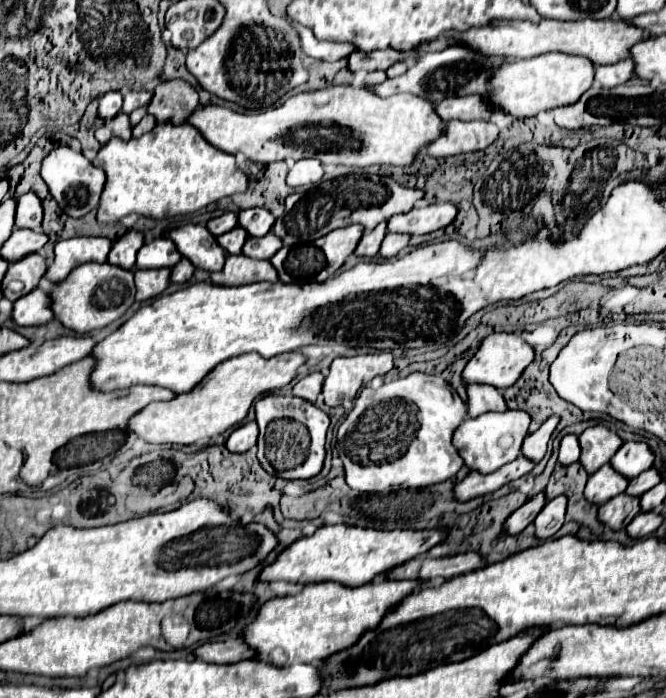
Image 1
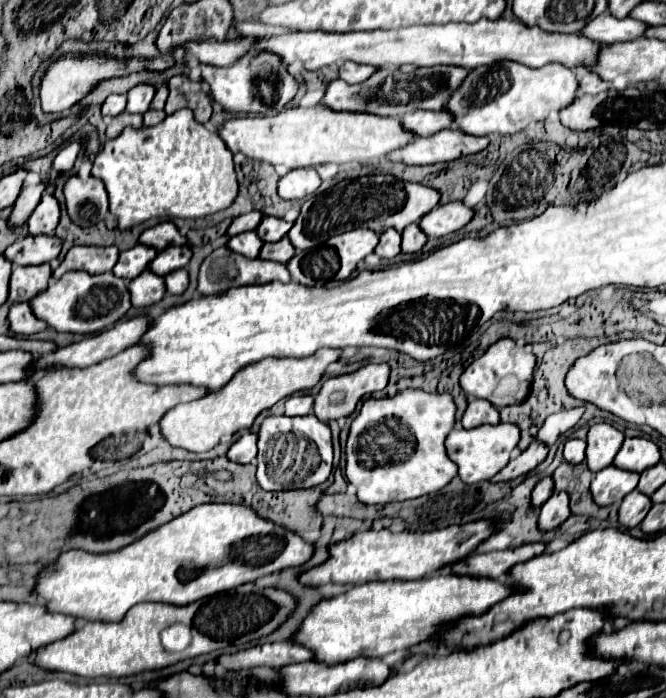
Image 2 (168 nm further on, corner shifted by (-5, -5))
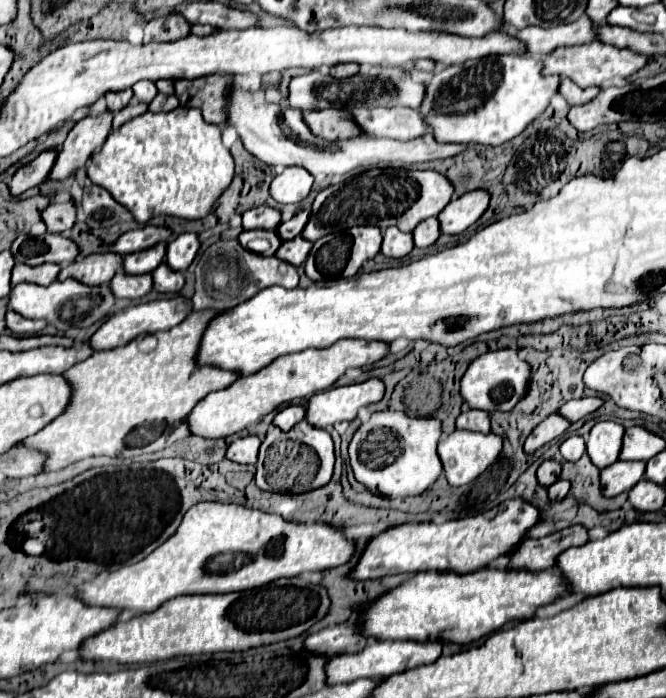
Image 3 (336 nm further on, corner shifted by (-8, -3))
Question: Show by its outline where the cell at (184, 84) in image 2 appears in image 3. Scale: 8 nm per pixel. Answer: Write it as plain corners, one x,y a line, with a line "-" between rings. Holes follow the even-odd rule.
211,74
197,80
175,80
175,96
183,106
195,106
203,112
205,122
221,124
227,118
227,96
233,86
233,74

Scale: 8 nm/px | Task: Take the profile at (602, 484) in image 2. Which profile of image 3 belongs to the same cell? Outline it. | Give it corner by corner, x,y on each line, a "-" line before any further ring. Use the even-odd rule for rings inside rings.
617,460
615,464
607,466
601,472
601,486
603,486
603,494
607,498
613,498
621,492
631,490
645,474
645,464
643,462
625,462
625,460

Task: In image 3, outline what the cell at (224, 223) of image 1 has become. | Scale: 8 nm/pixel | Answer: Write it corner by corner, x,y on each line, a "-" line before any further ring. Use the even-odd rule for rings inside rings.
257,206
243,214
243,228
245,230
275,230
281,222
281,212
269,206

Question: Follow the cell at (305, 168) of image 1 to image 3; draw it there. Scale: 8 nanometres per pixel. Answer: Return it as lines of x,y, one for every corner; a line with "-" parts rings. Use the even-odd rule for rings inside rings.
299,166
285,168
281,174
277,174
269,186
269,194
279,204
297,204
311,192
313,176

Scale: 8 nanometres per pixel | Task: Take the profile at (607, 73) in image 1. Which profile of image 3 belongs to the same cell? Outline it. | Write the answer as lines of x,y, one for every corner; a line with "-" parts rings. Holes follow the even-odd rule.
563,78
559,82
559,94
565,96
567,104
569,106
575,106
575,104
585,104
589,102
599,90
597,88
579,88
577,84
573,84
569,78

